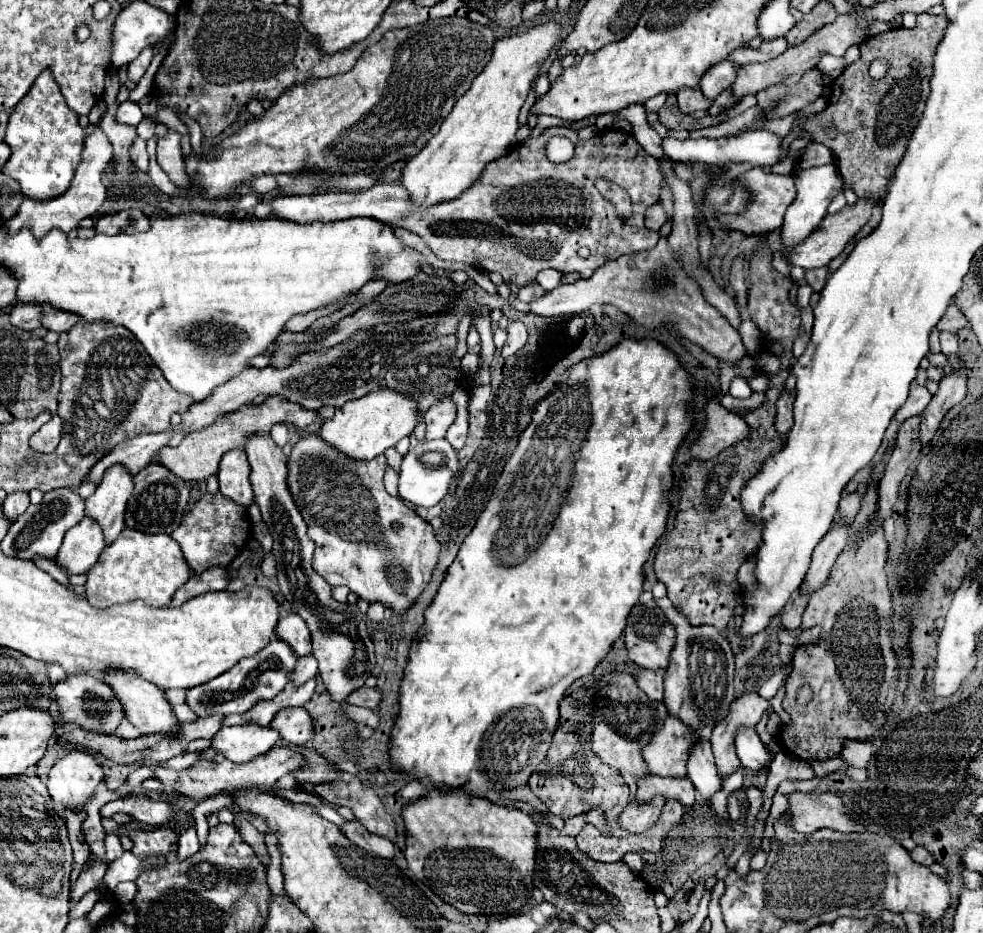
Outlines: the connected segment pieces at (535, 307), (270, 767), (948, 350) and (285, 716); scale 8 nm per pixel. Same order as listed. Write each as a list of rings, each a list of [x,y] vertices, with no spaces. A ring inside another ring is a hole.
[[[665,237],[659,239],[653,251],[613,259],[605,263],[605,267],[599,267],[589,279],[557,285],[555,289],[545,291],[541,297],[529,303],[529,311],[541,317],[561,317],[583,313],[595,303],[611,303],[635,319],[635,323],[649,329],[671,325],[679,335],[703,347],[709,355],[721,361],[739,363],[749,355],[741,341],[741,335],[715,307],[703,299],[697,283],[691,281],[687,271],[675,261]]]
[[[277,743],[277,747],[273,747],[273,751],[269,751],[269,755],[261,755],[257,759],[251,759],[249,763],[229,763],[227,759],[221,763],[197,761],[189,769],[181,771],[177,789],[179,789],[179,793],[189,795],[193,799],[207,799],[225,789],[239,789],[239,787],[253,787],[253,785],[273,789],[277,779],[301,769],[301,763],[305,763],[305,759],[301,759],[301,755],[297,755],[297,751],[293,751],[285,743]]]
[[[941,333],[939,339],[941,339],[941,353],[945,353],[945,355],[957,355],[957,351],[959,351],[957,335],[953,335],[953,333]]]
[[[305,707],[281,709],[271,721],[271,727],[277,729],[281,737],[293,745],[305,745],[315,735],[313,719],[305,711]]]

